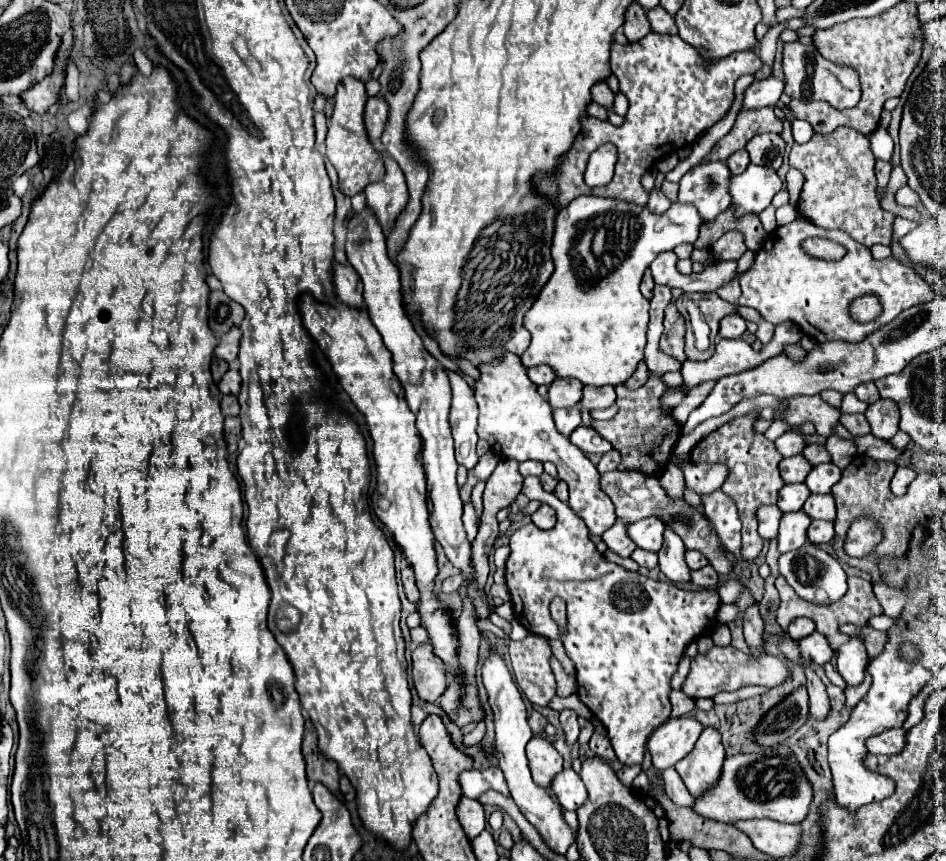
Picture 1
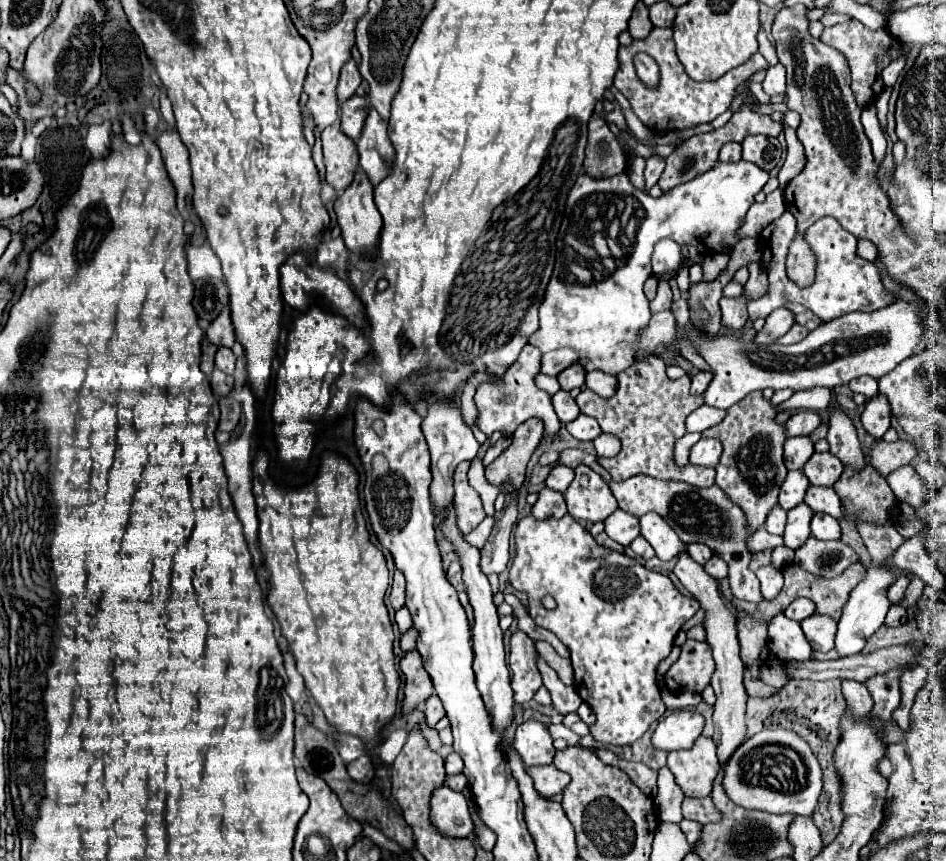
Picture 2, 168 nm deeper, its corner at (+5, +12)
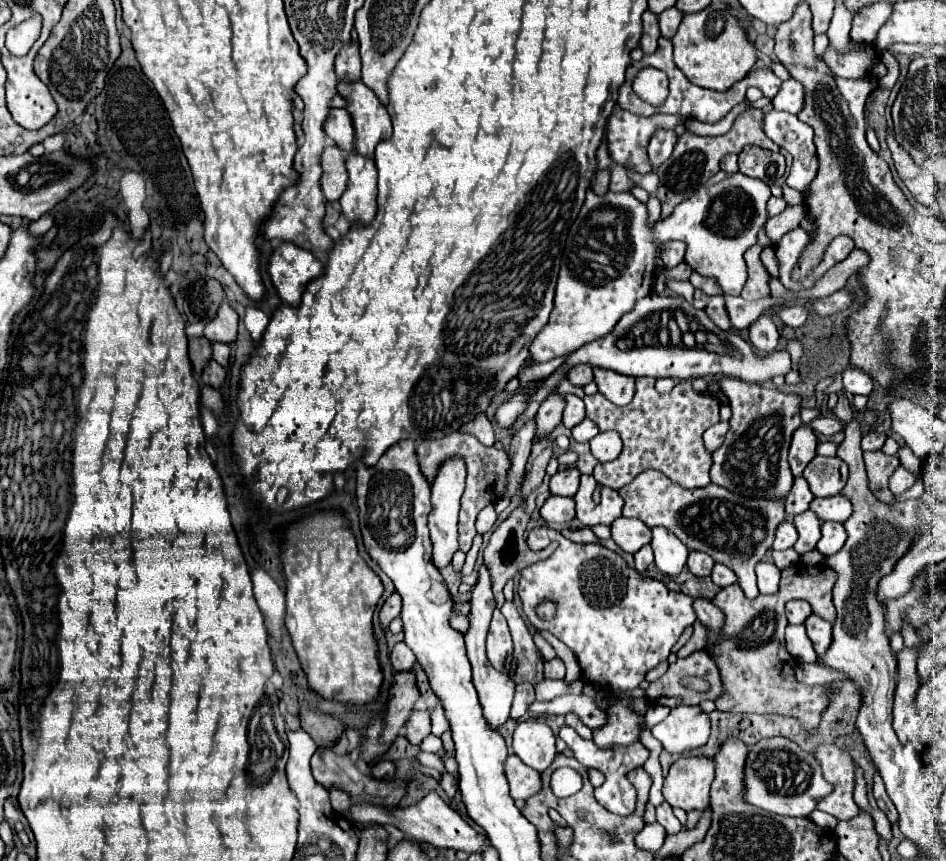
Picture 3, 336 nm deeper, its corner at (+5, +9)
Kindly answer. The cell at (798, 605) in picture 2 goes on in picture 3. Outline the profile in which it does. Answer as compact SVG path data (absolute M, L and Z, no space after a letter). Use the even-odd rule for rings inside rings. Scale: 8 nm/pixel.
M789 601L787 603L787 619L789 623L805 623L805 619L813 613L807 601Z

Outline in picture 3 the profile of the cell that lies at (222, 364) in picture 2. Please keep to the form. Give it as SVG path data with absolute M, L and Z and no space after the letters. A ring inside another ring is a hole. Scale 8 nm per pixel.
M213 343L213 359L227 367L229 363L229 347L225 343Z

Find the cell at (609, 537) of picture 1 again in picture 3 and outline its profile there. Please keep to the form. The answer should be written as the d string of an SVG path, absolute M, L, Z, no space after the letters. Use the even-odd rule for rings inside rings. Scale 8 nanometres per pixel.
M621 517L611 523L611 537L625 553L635 553L651 541L651 529L639 519Z

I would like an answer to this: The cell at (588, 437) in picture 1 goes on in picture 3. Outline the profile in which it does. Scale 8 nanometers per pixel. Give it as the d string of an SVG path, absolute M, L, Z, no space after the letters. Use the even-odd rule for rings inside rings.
M583 419L579 425L575 425L575 427L571 429L571 433L573 433L573 439L575 439L575 441L587 443L587 441L591 441L591 439L599 433L599 427L597 427L591 419Z

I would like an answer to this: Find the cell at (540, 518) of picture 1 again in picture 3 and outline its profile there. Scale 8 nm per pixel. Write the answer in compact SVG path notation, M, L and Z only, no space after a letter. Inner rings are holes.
M551 495L539 509L545 523L569 523L575 517L575 501L571 497Z

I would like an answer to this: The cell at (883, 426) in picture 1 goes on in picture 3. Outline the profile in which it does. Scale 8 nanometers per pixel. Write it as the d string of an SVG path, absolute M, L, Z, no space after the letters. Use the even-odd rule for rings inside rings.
M871 431L871 433L867 433L867 435L863 437L863 441L861 441L861 449L863 449L863 451L877 451L877 449L883 447L885 439L887 439L885 433Z

